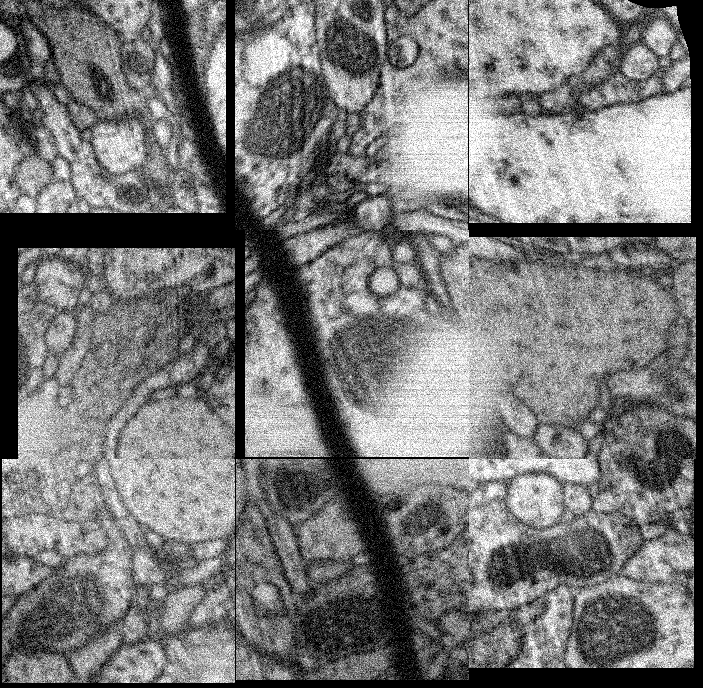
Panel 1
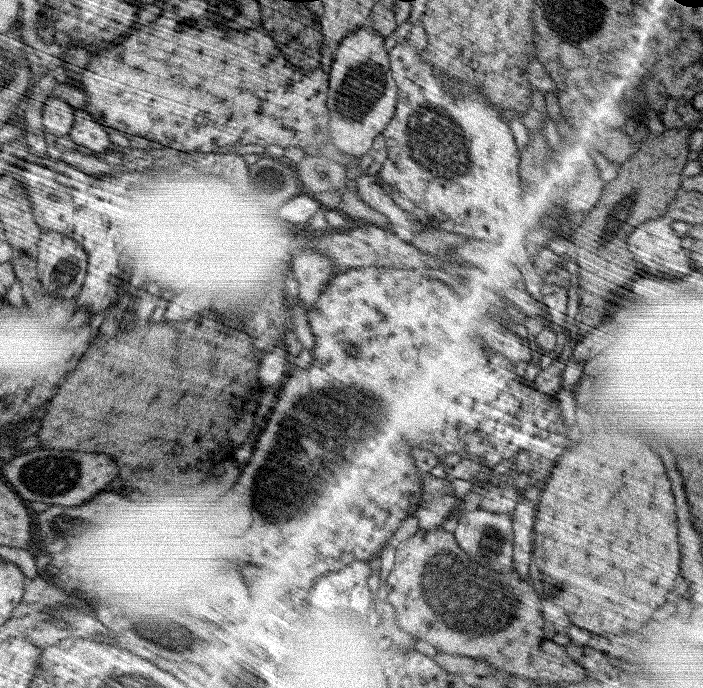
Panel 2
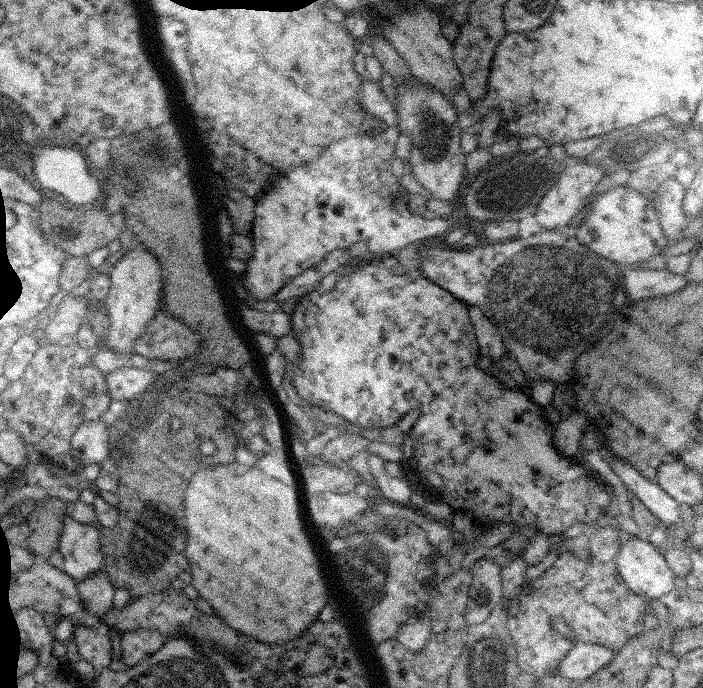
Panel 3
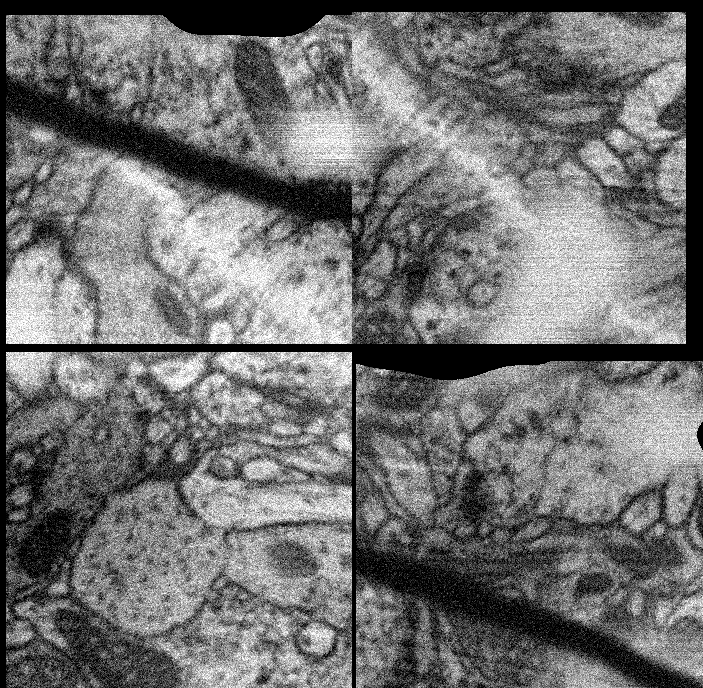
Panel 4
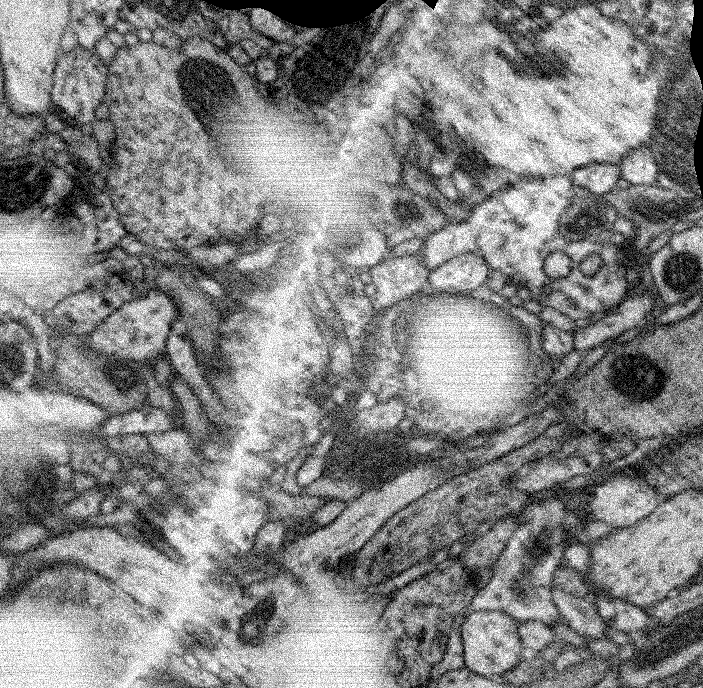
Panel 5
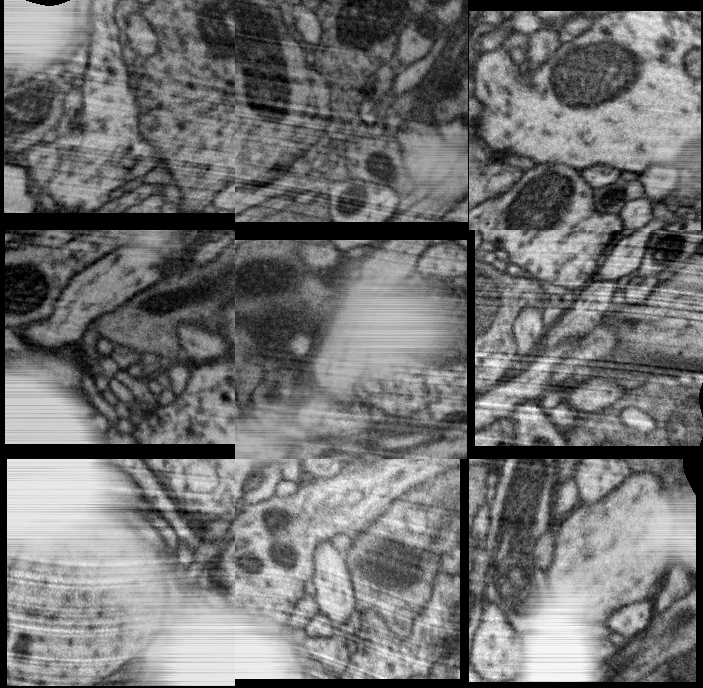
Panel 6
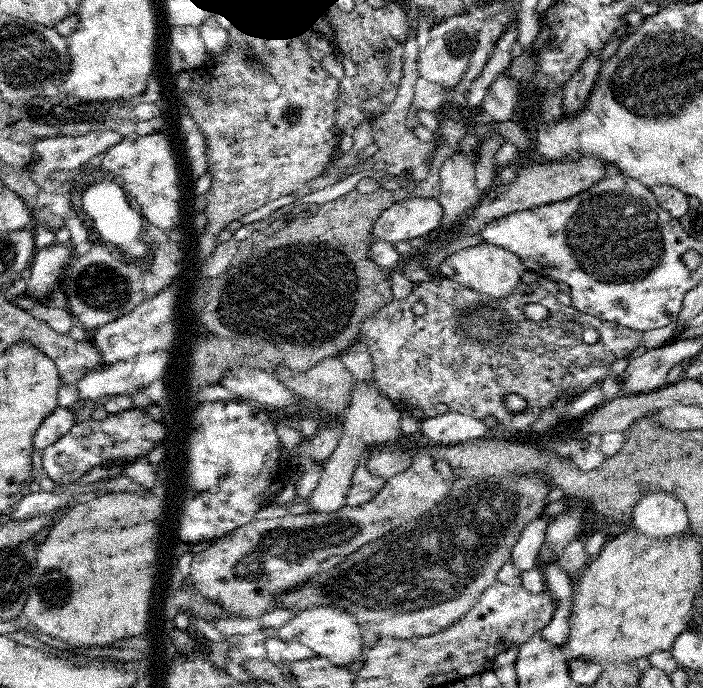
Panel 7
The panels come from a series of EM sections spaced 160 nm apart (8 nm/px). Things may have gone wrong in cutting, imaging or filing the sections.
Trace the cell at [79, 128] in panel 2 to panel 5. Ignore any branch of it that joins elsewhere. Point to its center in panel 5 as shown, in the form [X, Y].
[598, 178]

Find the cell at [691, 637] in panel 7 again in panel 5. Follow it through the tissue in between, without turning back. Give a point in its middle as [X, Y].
[618, 615]

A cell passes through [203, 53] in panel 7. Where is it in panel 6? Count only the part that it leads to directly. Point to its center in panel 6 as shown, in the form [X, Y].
[142, 37]

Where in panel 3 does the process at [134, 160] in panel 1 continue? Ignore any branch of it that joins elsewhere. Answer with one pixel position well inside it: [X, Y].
[137, 291]

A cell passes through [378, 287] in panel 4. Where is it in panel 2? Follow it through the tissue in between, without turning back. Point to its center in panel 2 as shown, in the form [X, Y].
[342, 602]

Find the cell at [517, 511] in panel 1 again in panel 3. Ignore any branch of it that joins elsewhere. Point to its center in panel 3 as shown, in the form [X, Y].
[644, 573]

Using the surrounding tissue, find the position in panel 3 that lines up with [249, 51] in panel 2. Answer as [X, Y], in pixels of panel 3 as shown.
[527, 42]

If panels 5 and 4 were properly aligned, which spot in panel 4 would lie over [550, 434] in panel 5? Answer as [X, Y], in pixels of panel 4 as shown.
[562, 67]

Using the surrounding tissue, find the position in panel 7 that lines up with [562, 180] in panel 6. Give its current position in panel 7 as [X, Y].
[637, 193]

